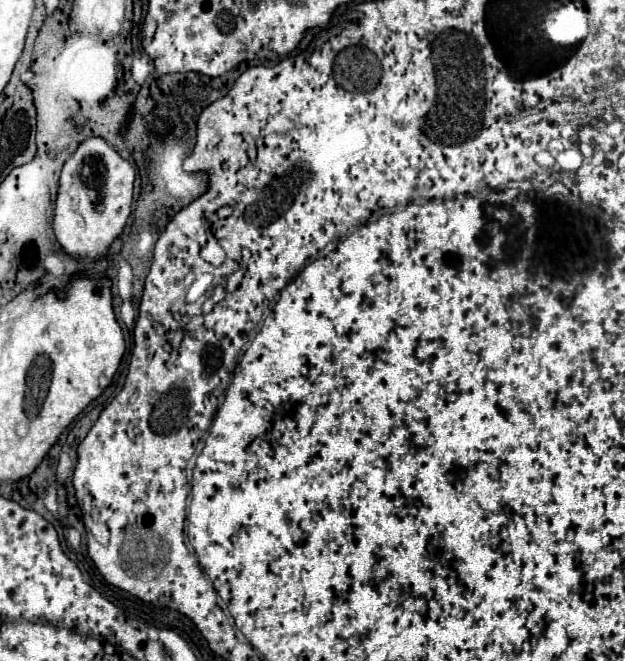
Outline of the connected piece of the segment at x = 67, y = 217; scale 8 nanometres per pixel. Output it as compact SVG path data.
M89 137L67 159L59 177L53 229L59 245L73 257L99 259L121 235L133 199L135 169L105 139Z

